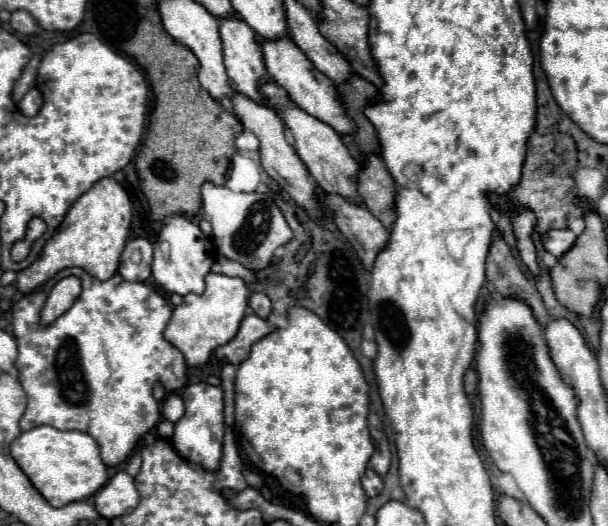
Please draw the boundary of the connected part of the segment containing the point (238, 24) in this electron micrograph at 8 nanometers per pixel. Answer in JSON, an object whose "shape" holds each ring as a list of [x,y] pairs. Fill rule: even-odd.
{"shape":[[[226,16],[220,20],[220,38],[224,66],[234,84],[234,90],[256,102],[262,102],[262,96],[258,94],[258,82],[266,78],[266,68],[254,30],[244,20]]]}

